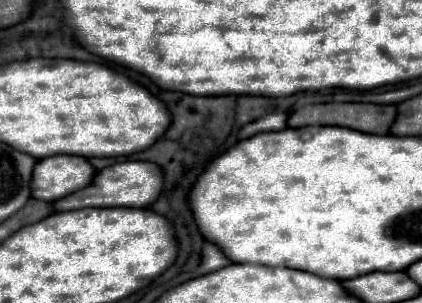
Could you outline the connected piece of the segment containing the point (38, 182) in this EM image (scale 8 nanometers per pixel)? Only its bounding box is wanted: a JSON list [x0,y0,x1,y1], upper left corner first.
[31,155,95,201]

